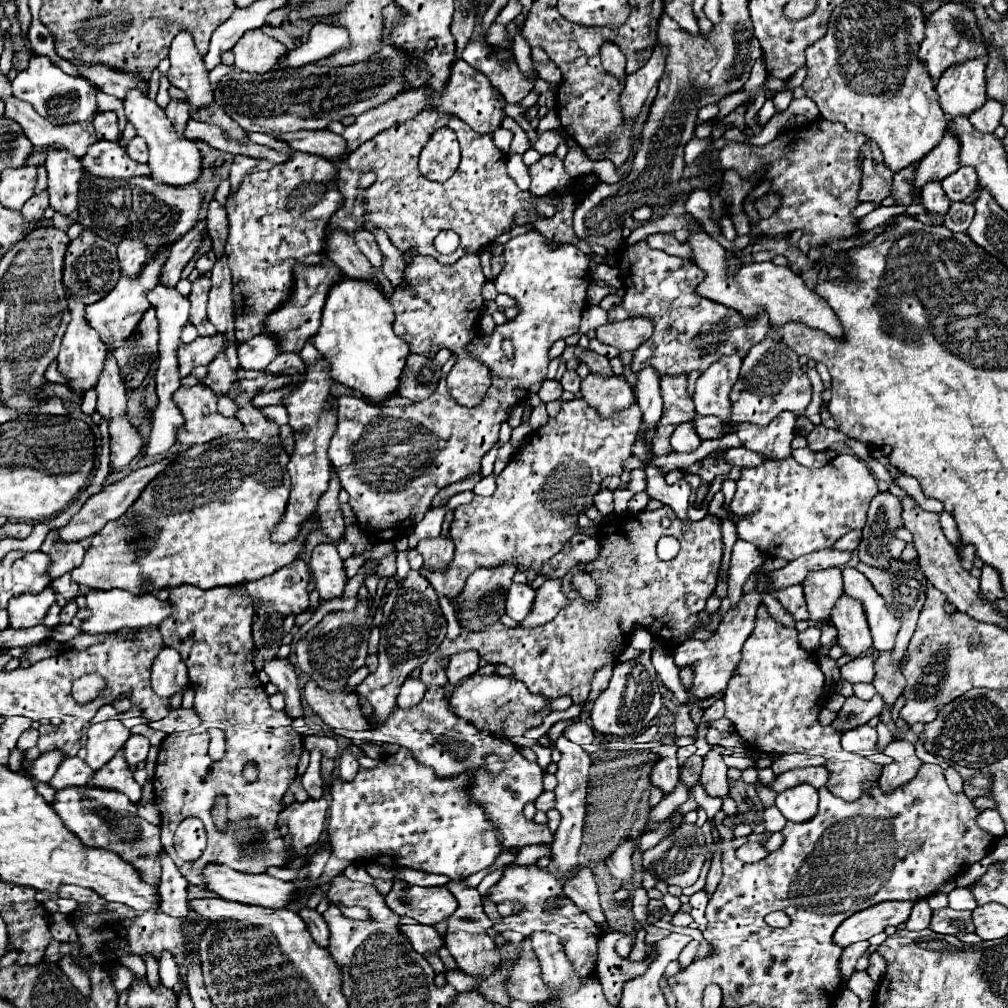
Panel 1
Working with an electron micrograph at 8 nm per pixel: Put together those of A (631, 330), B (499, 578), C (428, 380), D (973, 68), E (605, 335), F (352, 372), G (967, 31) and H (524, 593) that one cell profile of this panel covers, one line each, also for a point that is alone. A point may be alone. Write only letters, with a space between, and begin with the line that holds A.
A E
B
C
D
F
G
H

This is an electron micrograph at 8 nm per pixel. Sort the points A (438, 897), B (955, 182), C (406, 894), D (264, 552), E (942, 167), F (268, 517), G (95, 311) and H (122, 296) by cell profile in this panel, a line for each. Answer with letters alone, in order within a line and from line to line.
A C
B
D F
E
G H

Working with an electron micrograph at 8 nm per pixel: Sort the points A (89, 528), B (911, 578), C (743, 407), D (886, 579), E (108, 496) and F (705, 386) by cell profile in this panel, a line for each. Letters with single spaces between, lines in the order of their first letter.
A E
B D
C
F

